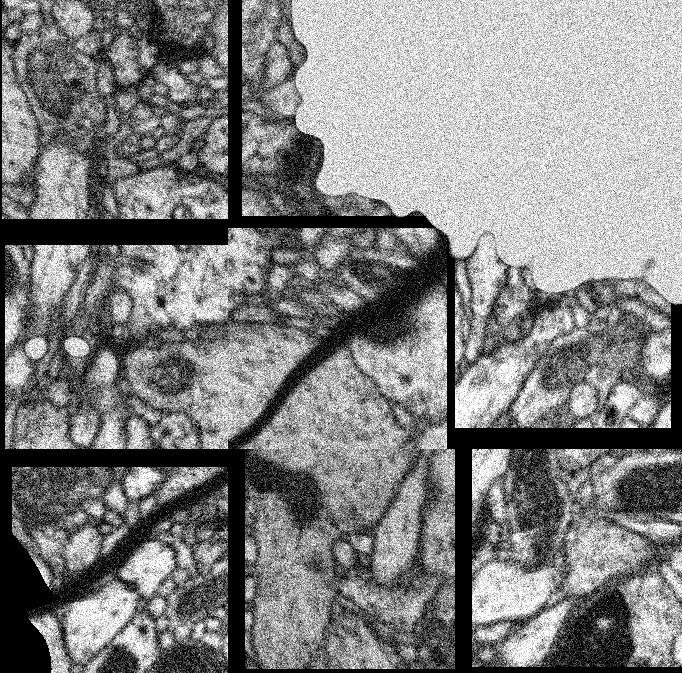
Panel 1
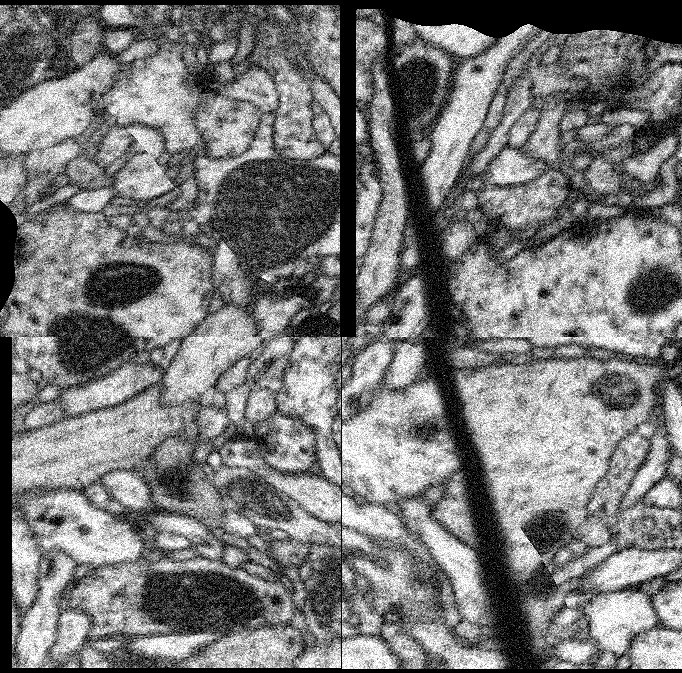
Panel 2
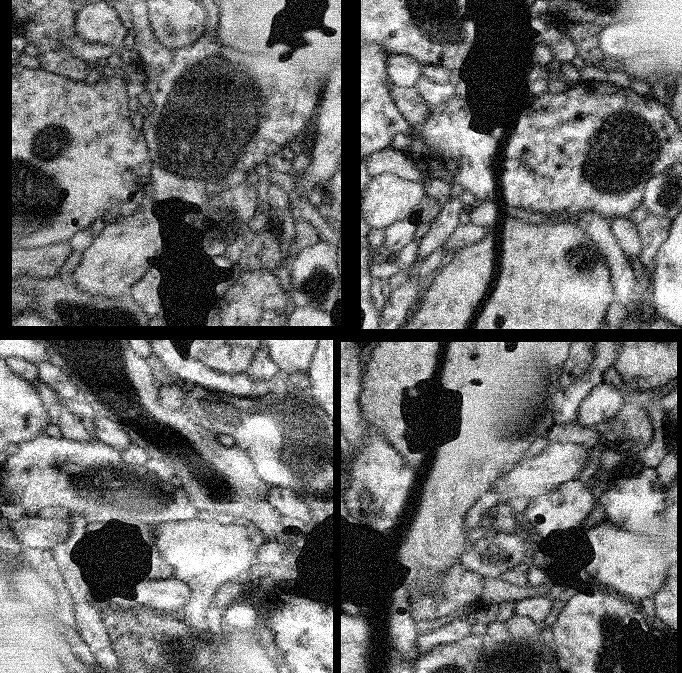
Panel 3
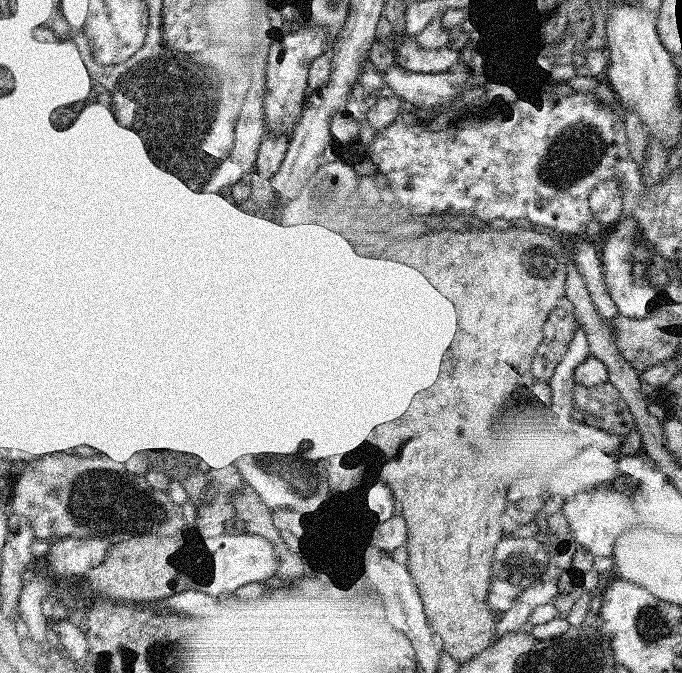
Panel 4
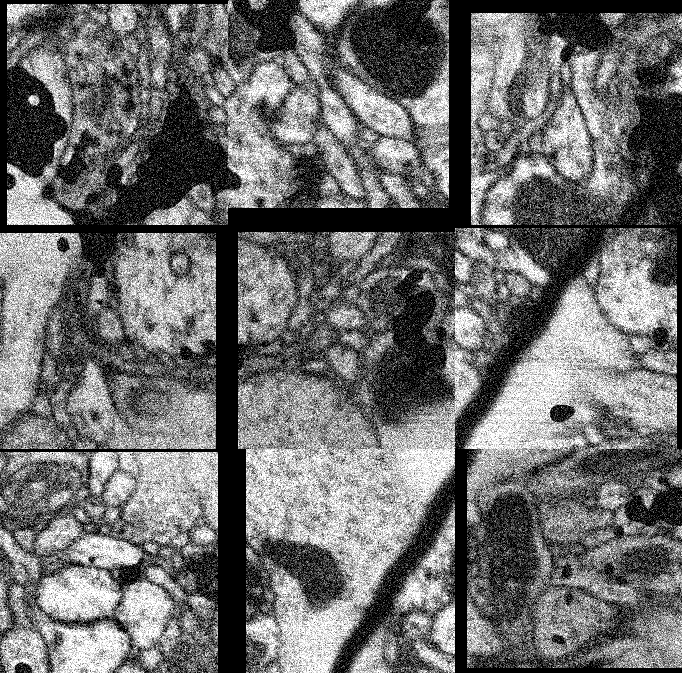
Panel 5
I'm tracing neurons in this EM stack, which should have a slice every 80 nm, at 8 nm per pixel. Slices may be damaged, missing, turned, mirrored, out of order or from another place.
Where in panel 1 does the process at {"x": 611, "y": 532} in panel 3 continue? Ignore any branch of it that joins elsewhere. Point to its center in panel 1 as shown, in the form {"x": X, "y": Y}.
{"x": 91, "y": 621}

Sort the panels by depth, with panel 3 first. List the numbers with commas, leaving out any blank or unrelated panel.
3, 4, 2, 1, 5

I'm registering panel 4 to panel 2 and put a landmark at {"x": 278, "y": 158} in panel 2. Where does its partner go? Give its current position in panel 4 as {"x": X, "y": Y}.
{"x": 168, "y": 53}

